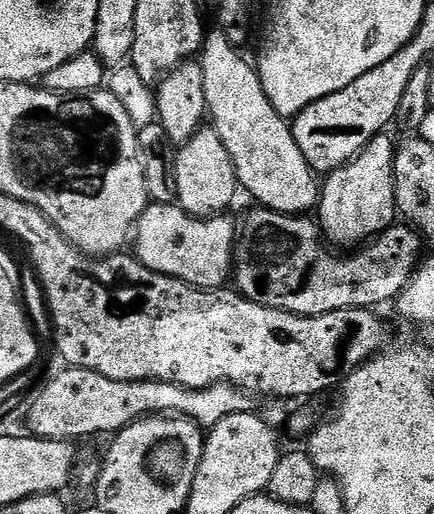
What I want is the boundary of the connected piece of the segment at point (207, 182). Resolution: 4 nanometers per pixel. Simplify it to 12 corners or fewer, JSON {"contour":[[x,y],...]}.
{"contour":[[202,126],[172,165],[176,203],[219,216],[239,193],[227,146]]}

